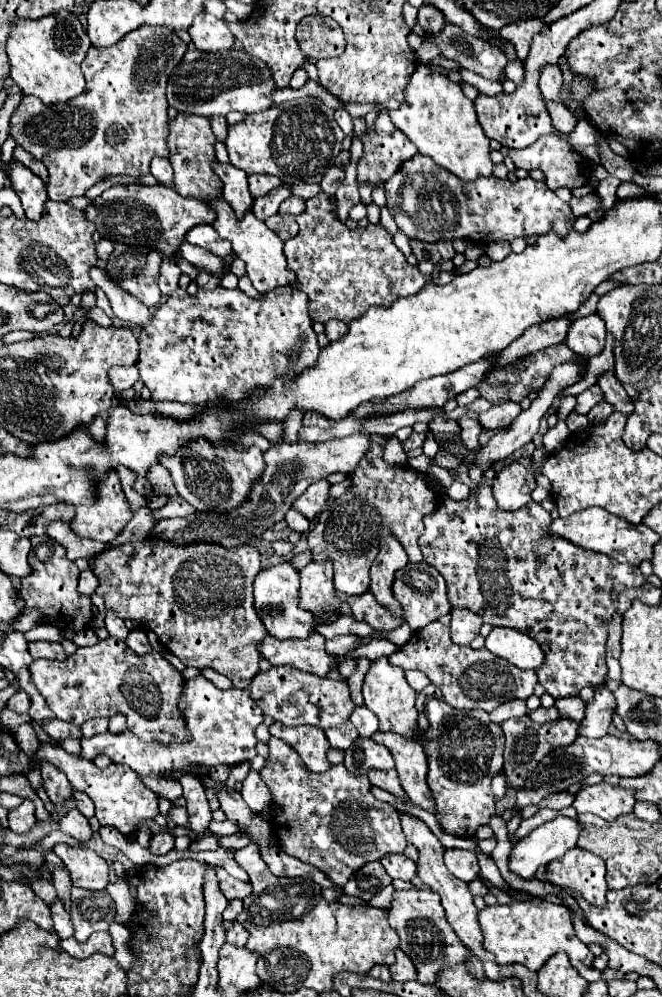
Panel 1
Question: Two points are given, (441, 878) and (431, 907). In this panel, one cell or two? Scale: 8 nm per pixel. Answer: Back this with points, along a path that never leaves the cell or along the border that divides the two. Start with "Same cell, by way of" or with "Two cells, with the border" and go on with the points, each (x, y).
Two cells, with the border (424, 886), (438, 893), (448, 923), (454, 928), (455, 934), (462, 940), (462, 943), (469, 949), (470, 953)

